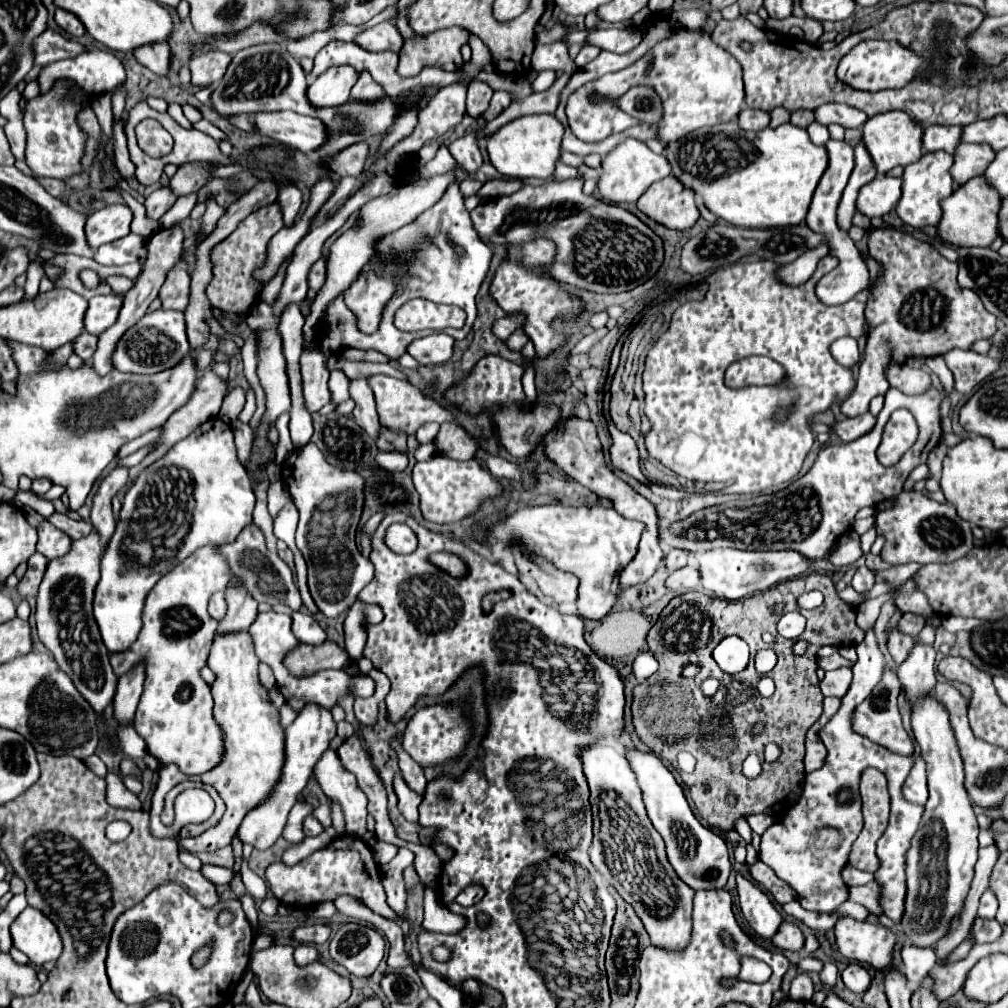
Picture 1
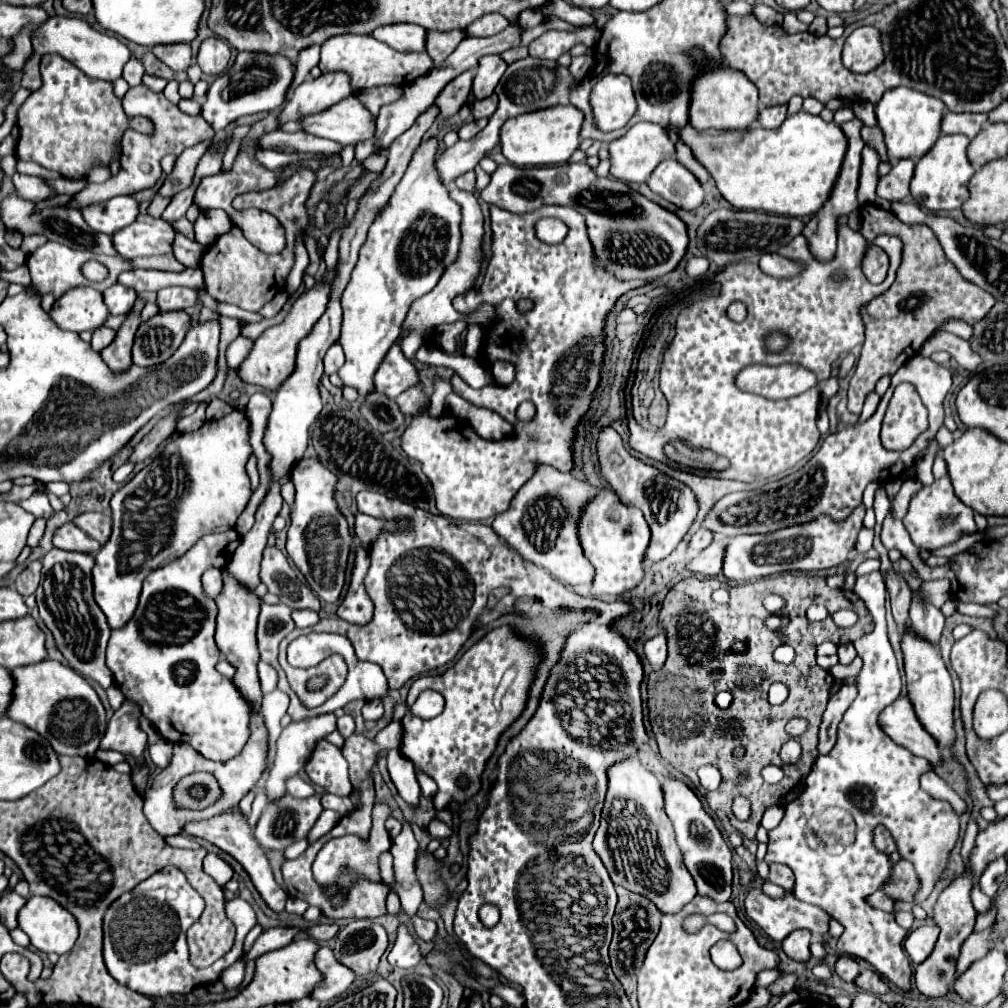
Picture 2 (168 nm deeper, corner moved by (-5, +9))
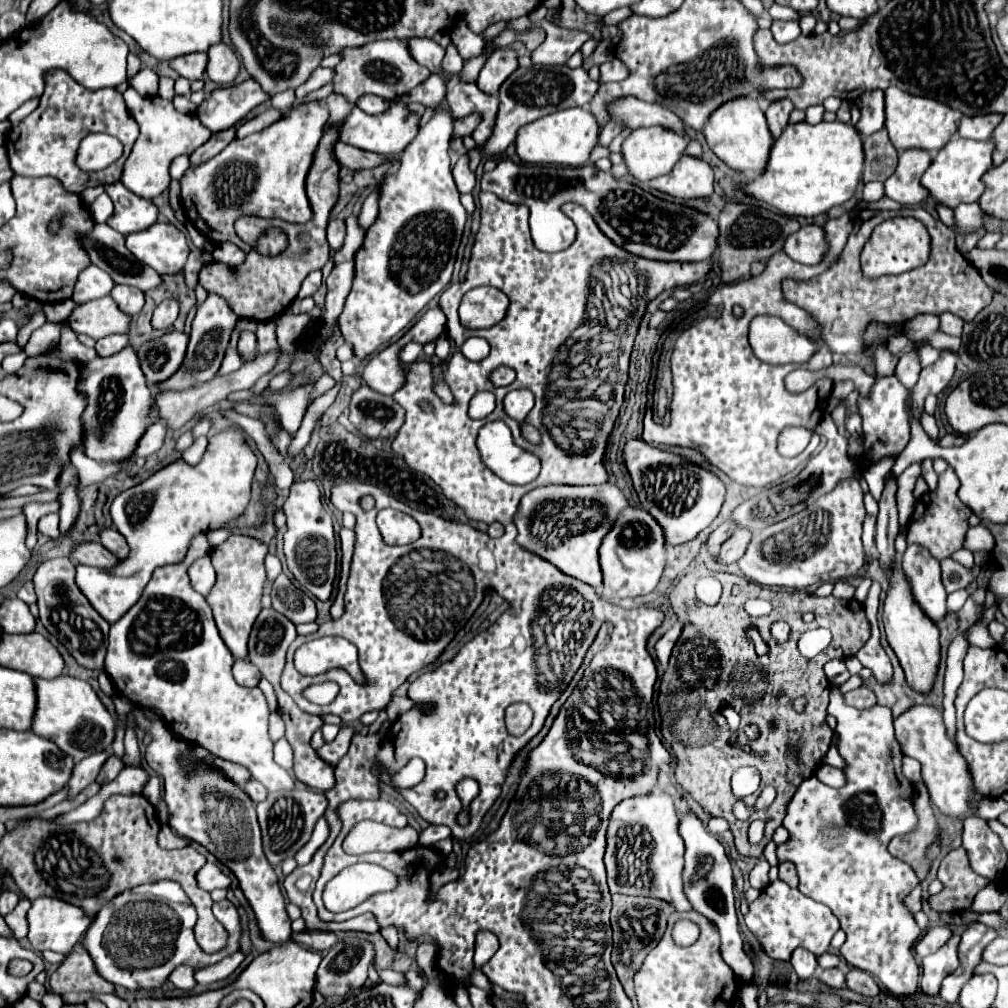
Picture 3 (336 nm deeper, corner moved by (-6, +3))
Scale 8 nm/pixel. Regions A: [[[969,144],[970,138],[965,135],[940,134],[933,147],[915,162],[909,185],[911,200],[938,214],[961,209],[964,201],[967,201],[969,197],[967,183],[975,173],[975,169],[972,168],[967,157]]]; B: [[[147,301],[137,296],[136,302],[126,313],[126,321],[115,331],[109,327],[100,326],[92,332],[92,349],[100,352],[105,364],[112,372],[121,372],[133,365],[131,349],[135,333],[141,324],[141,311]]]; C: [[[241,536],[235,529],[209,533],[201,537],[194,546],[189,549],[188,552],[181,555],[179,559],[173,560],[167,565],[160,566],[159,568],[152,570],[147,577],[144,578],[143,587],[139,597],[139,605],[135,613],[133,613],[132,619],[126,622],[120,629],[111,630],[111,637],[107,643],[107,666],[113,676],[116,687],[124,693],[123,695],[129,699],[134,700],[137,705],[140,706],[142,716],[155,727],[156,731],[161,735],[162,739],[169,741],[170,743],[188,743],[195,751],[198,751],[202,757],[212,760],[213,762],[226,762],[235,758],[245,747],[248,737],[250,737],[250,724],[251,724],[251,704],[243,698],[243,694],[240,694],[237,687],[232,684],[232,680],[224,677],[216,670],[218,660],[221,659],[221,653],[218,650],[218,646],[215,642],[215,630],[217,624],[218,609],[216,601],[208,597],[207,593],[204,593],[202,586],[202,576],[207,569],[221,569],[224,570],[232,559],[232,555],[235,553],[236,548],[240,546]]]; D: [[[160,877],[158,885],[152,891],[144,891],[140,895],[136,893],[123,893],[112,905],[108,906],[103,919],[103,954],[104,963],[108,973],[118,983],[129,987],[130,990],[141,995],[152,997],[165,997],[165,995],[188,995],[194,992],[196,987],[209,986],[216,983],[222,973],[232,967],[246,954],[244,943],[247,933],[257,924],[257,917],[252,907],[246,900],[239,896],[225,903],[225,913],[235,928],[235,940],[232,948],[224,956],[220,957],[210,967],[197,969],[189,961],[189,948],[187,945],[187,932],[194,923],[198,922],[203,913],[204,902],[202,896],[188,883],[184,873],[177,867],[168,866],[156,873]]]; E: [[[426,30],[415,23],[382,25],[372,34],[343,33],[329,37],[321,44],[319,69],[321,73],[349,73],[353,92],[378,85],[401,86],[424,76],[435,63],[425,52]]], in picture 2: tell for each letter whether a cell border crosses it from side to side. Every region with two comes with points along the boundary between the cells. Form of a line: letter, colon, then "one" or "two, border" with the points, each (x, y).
A: one
B: two, border (116, 331), (111, 342), (99, 351)
C: one
D: one
E: two, border (370, 34), (377, 40), (402, 52), (424, 52)

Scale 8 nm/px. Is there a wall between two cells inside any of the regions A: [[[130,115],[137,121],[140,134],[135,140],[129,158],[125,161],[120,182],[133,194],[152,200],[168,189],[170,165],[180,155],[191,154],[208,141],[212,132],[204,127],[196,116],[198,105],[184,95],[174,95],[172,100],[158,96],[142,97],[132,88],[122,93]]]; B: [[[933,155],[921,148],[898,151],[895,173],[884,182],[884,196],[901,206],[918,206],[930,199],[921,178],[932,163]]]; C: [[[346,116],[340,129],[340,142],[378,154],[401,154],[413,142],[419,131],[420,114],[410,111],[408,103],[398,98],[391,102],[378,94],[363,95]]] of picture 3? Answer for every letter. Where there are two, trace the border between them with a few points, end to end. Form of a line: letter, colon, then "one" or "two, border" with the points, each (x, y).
A: two, border (172, 100), (172, 104), (177, 110), (183, 113), (195, 114)
B: one
C: two, border (390, 102), (385, 110), (377, 113), (368, 113), (357, 105), (355, 106)

